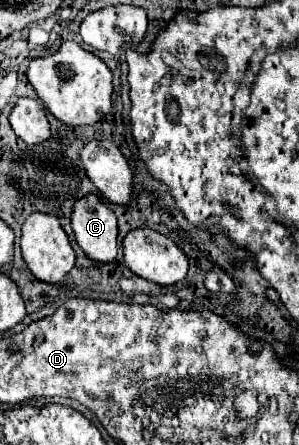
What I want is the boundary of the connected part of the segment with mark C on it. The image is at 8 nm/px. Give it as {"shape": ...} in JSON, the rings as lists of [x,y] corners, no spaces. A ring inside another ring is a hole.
{"shape":[[[85,195],[73,205],[71,229],[83,253],[97,263],[111,263],[117,255],[117,217],[97,197]]]}

